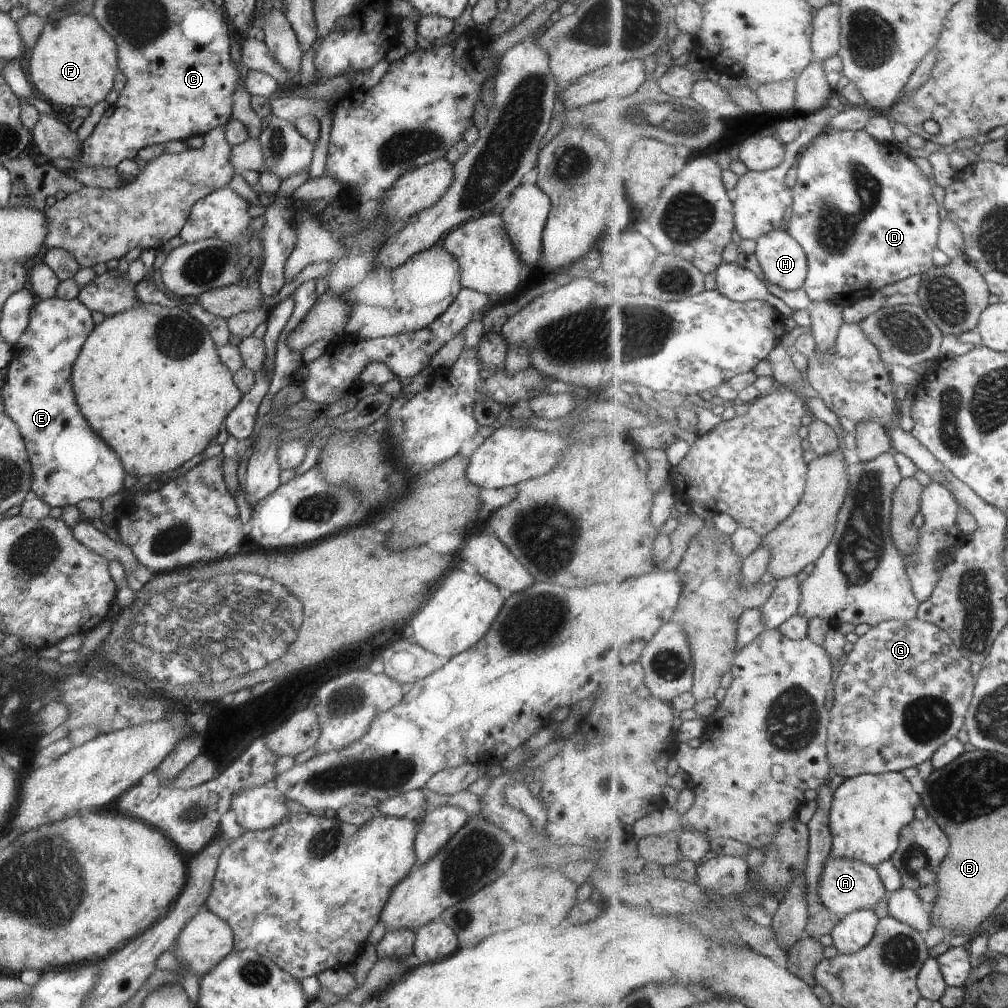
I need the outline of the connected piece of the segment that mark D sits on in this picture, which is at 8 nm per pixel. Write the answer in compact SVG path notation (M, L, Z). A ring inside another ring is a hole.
M829 128L829 130L822 130L806 149L802 149L796 166L798 168L798 182L793 188L793 204L787 232L801 244L808 257L809 276L804 290L811 303L831 302L847 307L857 304L857 300L865 300L867 296L877 296L877 292L883 292L885 288L889 288L889 284L897 284L897 282L913 275L922 276L932 270L934 267L933 250L940 247L938 240L940 239L939 230L941 230L942 221L941 216L939 216L939 204L933 198L931 182L925 178L912 158L901 152L899 144L886 145L881 143L875 140L865 129L835 130L835 128Z

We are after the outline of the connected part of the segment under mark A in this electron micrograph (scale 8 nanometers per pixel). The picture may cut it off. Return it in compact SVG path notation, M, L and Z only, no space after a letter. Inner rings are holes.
M830 858L823 864L823 870L819 874L821 878L817 880L818 901L825 904L829 910L833 910L840 917L846 917L863 908L873 908L885 896L885 884L881 881L881 876L877 868L861 862L846 858Z

